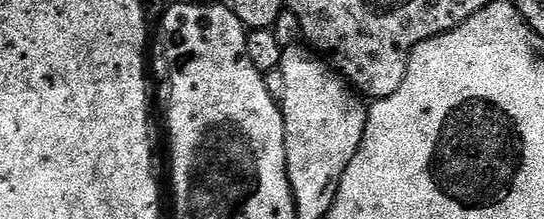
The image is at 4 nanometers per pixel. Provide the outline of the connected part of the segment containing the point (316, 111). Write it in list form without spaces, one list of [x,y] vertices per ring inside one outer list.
[[[288,45],[277,67],[283,85],[279,94],[277,90],[277,101],[281,111],[281,150],[283,146],[287,161],[285,178],[296,199],[326,199],[357,145],[355,113],[360,99],[318,53],[303,46]]]

